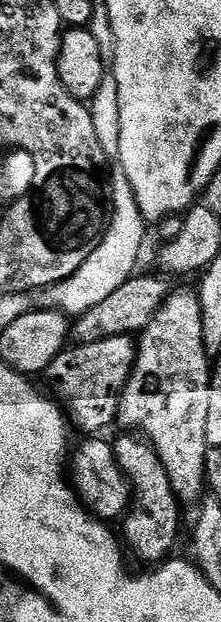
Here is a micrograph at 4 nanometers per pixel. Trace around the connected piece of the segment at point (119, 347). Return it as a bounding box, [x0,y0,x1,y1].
[45,335,137,436]

